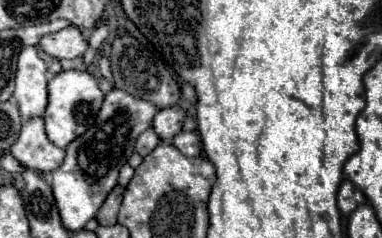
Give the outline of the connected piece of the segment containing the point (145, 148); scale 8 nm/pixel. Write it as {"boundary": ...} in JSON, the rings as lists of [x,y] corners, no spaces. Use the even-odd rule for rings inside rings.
{"boundary":[[[146,129],[146,131],[136,139],[134,149],[136,149],[136,153],[138,153],[140,157],[146,157],[158,143],[160,143],[160,139],[158,139],[158,135],[154,133],[154,129]]]}

